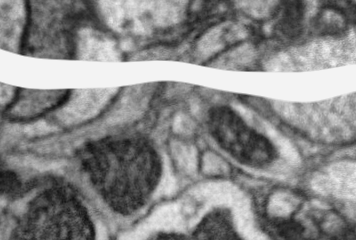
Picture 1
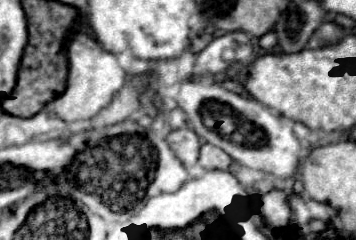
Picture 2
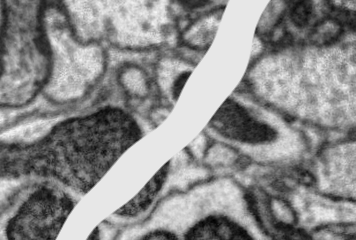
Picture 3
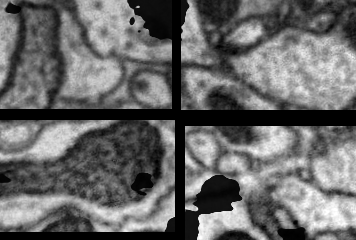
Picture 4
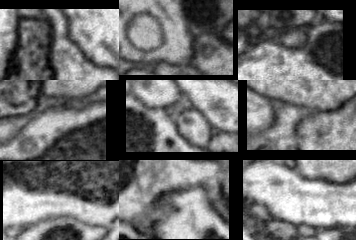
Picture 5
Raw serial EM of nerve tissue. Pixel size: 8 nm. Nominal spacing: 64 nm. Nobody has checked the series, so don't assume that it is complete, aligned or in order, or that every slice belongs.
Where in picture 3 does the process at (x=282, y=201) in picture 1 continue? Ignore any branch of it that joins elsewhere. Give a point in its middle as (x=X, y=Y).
(x=283, y=215)

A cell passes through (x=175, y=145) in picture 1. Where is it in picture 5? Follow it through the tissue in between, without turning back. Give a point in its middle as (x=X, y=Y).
(x=193, y=126)

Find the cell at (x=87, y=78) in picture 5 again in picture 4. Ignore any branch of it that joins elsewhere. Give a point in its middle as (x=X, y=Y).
(x=86, y=78)

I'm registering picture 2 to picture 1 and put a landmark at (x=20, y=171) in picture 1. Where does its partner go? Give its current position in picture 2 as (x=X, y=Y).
(x=18, y=168)

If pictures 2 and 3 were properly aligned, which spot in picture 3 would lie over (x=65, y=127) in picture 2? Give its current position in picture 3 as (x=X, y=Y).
(x=50, y=114)

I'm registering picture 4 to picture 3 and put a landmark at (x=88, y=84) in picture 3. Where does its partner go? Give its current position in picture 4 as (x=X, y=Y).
(x=106, y=94)

